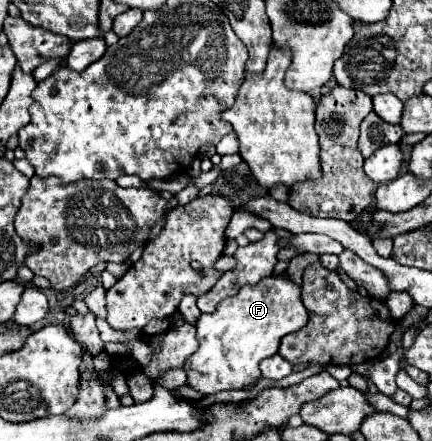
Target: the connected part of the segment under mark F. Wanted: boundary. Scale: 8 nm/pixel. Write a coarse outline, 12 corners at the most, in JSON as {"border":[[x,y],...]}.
{"border":[[267,276],[197,320],[185,362],[201,394],[241,390],[309,312]]}

